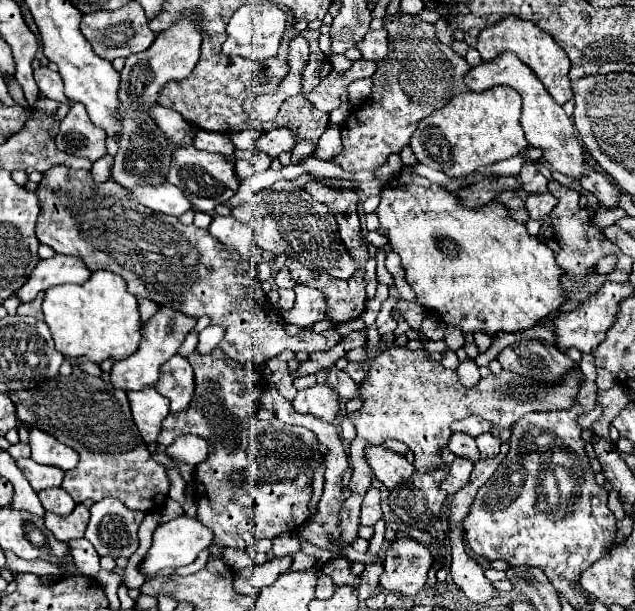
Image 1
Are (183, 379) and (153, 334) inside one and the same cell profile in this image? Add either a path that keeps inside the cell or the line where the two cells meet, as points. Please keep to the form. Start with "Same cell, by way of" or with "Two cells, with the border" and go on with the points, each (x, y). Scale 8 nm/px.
Two cells, with the border (153, 387), (158, 380), (161, 366), (178, 353)

